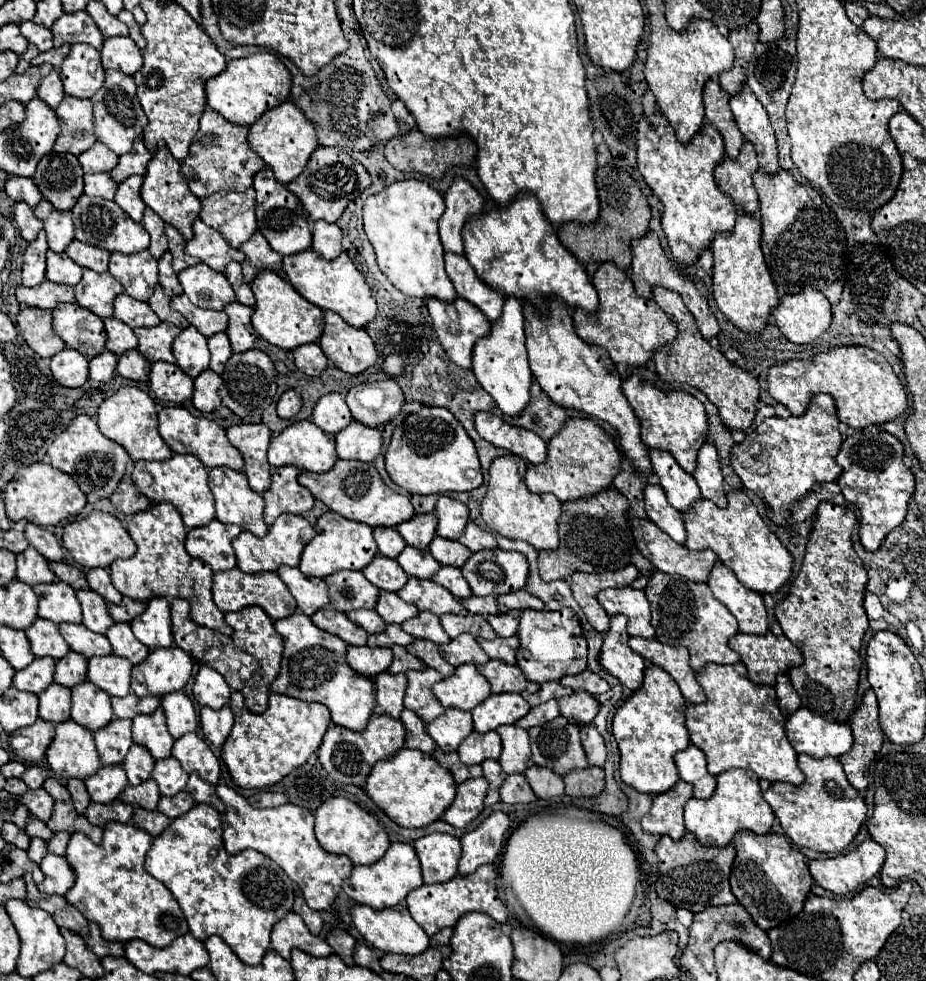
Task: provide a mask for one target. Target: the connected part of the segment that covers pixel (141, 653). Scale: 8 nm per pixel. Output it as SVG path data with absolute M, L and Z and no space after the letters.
M113 623L111 629L107 629L107 639L111 641L111 647L113 647L113 653L119 655L119 657L127 657L131 663L141 663L149 649L147 645L143 645L133 633L131 633L131 627L127 623Z

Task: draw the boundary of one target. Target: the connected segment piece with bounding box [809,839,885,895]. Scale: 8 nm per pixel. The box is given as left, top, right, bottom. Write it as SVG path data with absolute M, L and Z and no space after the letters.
M867 839L847 855L837 855L823 861L809 861L809 871L815 883L823 889L831 891L833 895L847 895L875 877L881 871L883 863L885 849Z

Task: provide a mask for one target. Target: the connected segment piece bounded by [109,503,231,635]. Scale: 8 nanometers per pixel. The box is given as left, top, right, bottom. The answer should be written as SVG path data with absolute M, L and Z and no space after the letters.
M157 503L143 513L135 513L127 527L131 539L137 545L137 553L129 559L115 559L109 567L113 585L131 599L151 599L151 597L165 597L165 599L187 599L191 605L191 619L197 625L215 629L219 633L231 635L231 627L225 623L223 613L217 609L211 597L213 585L213 571L207 563L191 557L185 551L185 535L187 527L183 525L181 513L171 503Z

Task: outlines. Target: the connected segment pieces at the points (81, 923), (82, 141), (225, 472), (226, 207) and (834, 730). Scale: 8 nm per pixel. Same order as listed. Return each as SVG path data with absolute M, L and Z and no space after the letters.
M25 873L25 885L27 885L27 905L31 907L39 907L45 909L47 913L51 913L51 917L55 919L55 923L59 927L65 927L73 933L79 933L81 937L89 937L89 921L75 909L71 907L71 903L67 903L65 897L55 897L55 895L45 895L37 889L31 873Z
M65 95L55 113L61 125L61 133L53 147L57 153L69 151L73 155L81 155L93 147L97 139L93 133L93 113L89 99L75 99Z
M215 467L209 471L209 487L215 497L219 521L235 523L257 537L267 535L269 527L263 521L263 499L249 487L241 471Z
M253 187L245 193L237 191L225 191L225 193L213 193L207 199L201 201L203 211L201 219L217 229L233 247L243 245L255 231L255 191Z
M805 707L787 719L785 731L797 755L809 755L813 759L837 759L853 747L853 733L847 723L827 723Z

